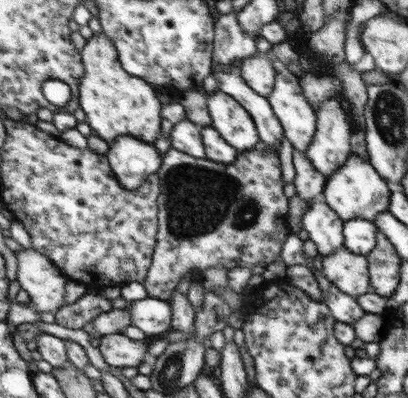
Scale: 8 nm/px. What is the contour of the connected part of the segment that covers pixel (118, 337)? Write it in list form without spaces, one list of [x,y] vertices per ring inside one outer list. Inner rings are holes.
[[[124,333],[102,335],[100,342],[100,351],[105,360],[113,366],[113,369],[119,369],[125,366],[141,366],[150,345],[142,340],[131,340]]]

